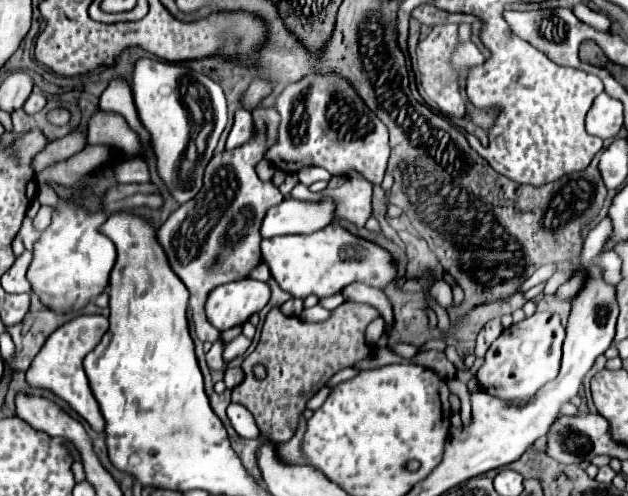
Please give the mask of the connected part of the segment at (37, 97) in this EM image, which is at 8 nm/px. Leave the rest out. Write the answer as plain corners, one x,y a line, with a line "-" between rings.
35,88
35,90
31,92
31,96
29,96
29,100
25,102
23,110
25,110
27,114
37,114
39,110
43,110
43,108
45,108
45,104
47,104
45,94
43,94
39,88

